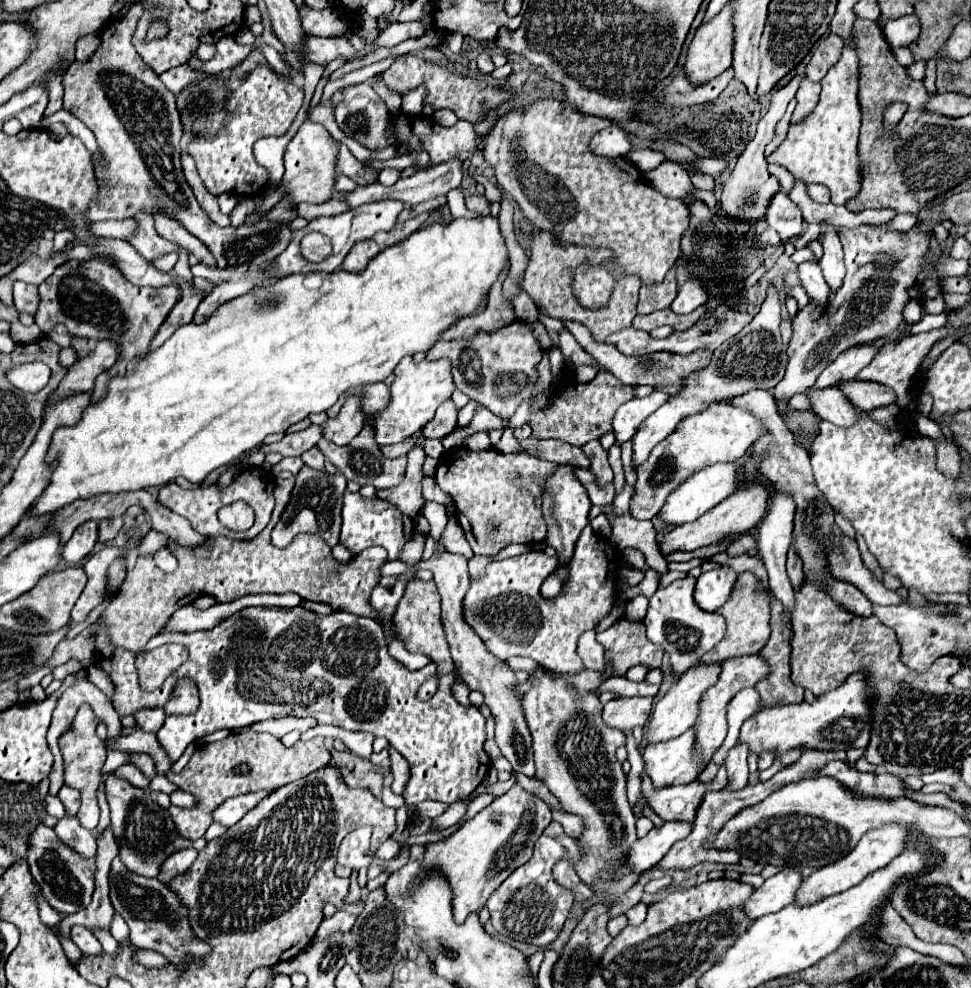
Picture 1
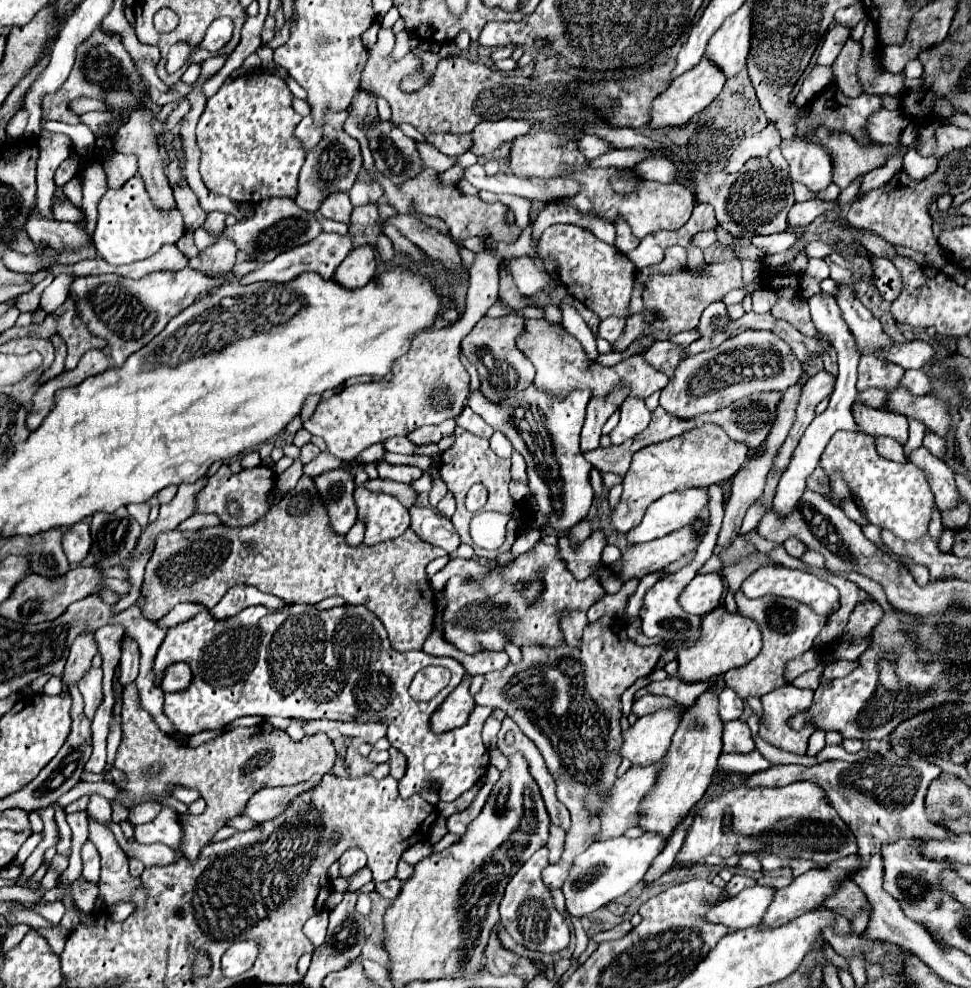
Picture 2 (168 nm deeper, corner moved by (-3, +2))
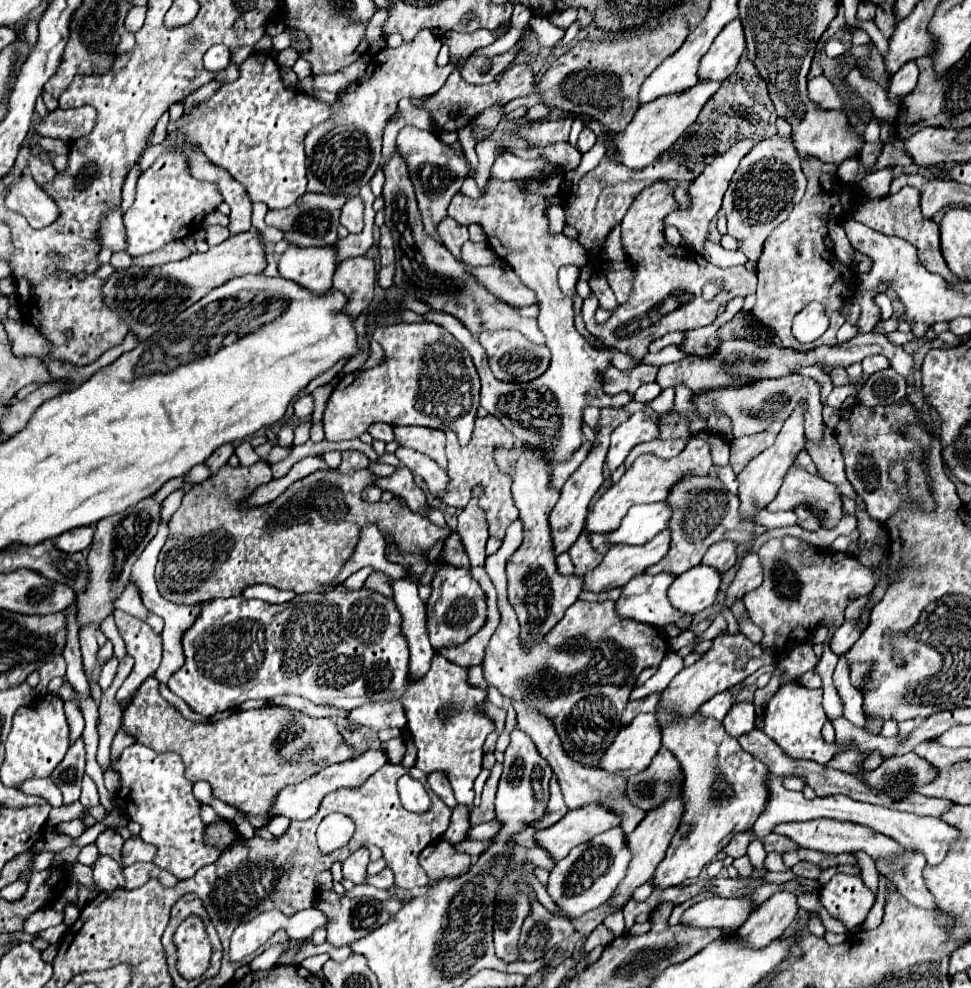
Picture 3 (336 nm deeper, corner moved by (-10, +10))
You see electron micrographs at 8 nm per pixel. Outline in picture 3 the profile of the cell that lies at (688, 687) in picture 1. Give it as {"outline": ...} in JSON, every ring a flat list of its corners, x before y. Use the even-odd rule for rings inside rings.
{"outline":[[642,713,628,727,622,727,618,731,616,739,612,741,608,751,604,751,596,767,608,773,620,773,624,777,636,775,644,771,652,757,658,753,662,745,660,739,662,731,656,717]]}

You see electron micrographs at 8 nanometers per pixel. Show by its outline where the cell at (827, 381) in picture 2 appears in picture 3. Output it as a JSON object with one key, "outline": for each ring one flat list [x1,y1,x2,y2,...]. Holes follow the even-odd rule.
{"outline":[[798,407,784,423,782,431,776,437,776,443,762,451,758,457,754,457,748,467,738,475,738,499,740,499,740,515,744,519,754,519,754,515,764,509,778,493,782,479,788,471,788,467,794,463,796,455,804,449,804,419,802,419,802,407]]}

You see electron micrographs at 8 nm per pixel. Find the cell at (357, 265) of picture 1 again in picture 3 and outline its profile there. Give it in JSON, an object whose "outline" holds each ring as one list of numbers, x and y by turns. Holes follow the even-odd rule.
{"outline":[[354,257,344,259,336,267,332,291,340,291,346,295,348,303,344,313,356,319,370,307,374,295,374,283,376,283,374,261,368,257]]}

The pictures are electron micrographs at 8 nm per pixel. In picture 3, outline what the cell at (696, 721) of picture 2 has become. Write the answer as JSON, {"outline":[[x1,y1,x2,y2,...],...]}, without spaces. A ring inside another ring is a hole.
{"outline":[[674,785,672,787,672,797,662,807,658,807,654,811,648,811,648,815,642,819,642,823,628,835,628,847,632,847,632,859,630,859,626,877,622,879,620,887,616,889,616,895,612,895,612,899,608,901,608,907,622,909,628,903,628,899,632,899,634,889,644,885,654,875,658,863,664,859,664,853,666,853,676,829,678,829,680,817,682,817,682,791,680,791,680,787]]}

